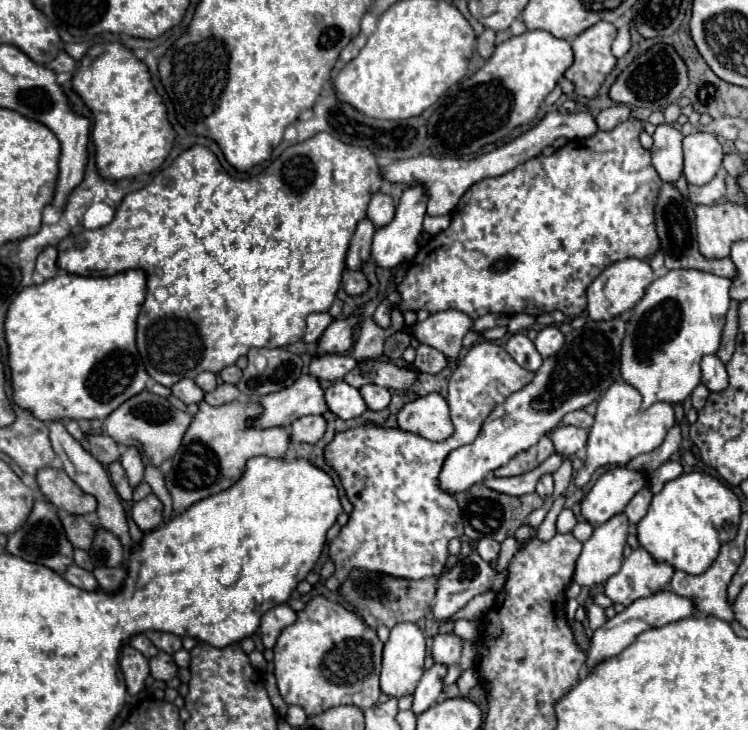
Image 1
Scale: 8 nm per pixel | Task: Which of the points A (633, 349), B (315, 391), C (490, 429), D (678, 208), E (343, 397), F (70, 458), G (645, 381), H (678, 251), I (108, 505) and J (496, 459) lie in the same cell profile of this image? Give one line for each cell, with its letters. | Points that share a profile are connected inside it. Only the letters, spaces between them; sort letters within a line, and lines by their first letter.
A G
B
C J
D H
E
F I

